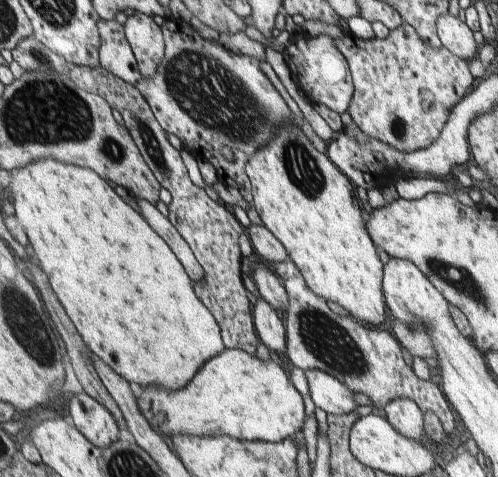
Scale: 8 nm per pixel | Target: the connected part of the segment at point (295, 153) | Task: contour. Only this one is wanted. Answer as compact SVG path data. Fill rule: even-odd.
M293 116L293 120L288 125L281 125L275 131L275 138L264 148L259 149L258 153L255 153L248 162L245 164L245 174L247 175L248 182L253 186L253 203L252 206L256 209L258 216L262 219L264 226L270 230L271 234L284 246L288 259L301 270L304 274L308 288L312 292L316 293L318 297L323 300L330 300L339 304L348 311L348 314L356 317L356 320L362 322L364 325L372 325L379 327L386 320L386 304L384 304L384 296L382 294L382 281L383 271L382 264L380 264L380 258L378 258L378 252L376 252L375 242L369 236L368 230L364 230L364 220L362 220L362 208L358 204L359 198L356 198L356 190L352 186L352 194L350 194L350 180L344 173L338 169L332 161L328 160L327 154L320 154L312 142L302 134L302 130L298 128L297 124L300 120Z

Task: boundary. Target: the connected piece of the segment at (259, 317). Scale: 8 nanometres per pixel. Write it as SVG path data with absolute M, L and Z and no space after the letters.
M256 298L254 324L257 325L258 336L268 351L282 353L284 356L287 348L284 320L282 315L274 311L263 298Z

